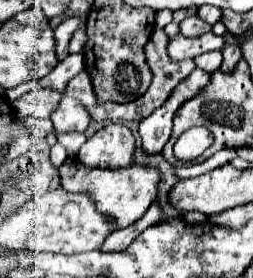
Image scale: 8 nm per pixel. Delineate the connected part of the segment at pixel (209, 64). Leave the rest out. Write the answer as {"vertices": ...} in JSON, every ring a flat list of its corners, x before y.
{"vertices":[[218,50,207,52,194,58,196,67,209,73,218,70,221,66,222,60,222,52]]}

